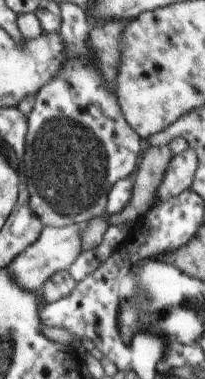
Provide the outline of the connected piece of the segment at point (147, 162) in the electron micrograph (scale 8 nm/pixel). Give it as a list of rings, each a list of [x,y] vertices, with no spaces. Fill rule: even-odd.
[[[168,145],[151,146],[140,155],[137,169],[134,171],[133,192],[128,205],[117,214],[106,215],[110,225],[124,222],[137,223],[153,205],[158,186],[173,156]]]

